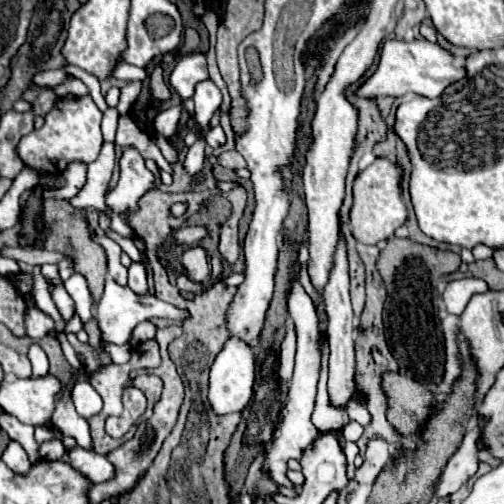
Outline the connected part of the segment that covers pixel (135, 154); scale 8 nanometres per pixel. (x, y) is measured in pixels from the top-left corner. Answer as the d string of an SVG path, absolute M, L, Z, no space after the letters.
M128 146L120 156L120 180L112 192L106 194L106 204L114 212L134 212L136 200L152 188L154 176L146 170L144 158L134 146Z

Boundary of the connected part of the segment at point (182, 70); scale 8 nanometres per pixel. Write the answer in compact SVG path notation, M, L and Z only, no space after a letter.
M194 52L188 56L182 56L170 74L170 84L178 90L180 98L186 100L194 94L194 84L200 80L208 78L206 70L206 54L204 52Z

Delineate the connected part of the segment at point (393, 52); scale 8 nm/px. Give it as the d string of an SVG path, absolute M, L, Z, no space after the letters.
M386 40L380 52L378 68L370 78L362 82L356 90L360 98L378 98L378 96L404 96L404 94L420 94L428 98L440 96L450 84L462 80L466 76L464 68L452 66L452 56L434 42L428 40Z

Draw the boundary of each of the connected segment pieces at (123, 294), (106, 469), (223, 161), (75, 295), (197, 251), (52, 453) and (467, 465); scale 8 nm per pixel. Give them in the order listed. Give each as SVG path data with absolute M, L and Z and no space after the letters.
M108 278L106 280L106 286L104 286L104 294L98 302L98 310L96 310L96 320L100 324L100 330L102 330L102 338L108 340L108 342L114 342L114 344L126 344L130 340L130 332L136 324L140 324L142 320L148 320L148 318L168 318L168 320L180 320L180 310L172 304L166 304L162 300L158 300L156 296L152 296L150 292L148 294L136 294L132 292L128 286L120 286L116 280Z
M76 446L72 452L70 452L70 464L86 474L90 478L90 482L108 482L114 478L114 466L112 462L106 458L106 456L100 456L96 452L88 452L80 446Z
M224 152L224 154L220 154L218 156L218 164L224 166L224 168L232 168L232 170L246 166L244 158L238 152Z
M72 274L66 282L62 282L62 286L70 294L70 298L74 300L74 306L76 306L78 316L82 318L82 322L90 320L94 314L92 314L92 298L90 298L86 278L82 278L80 274Z
M190 246L180 254L180 262L186 268L190 280L208 280L210 278L210 264L202 246Z
M50 440L40 444L40 456L46 460L58 460L62 458L62 454L64 454L64 446L60 440Z
M474 416L460 448L448 460L446 468L442 470L440 478L434 484L434 498L446 498L446 496L454 494L476 472L478 454L480 454L480 450L476 446L478 438L480 438L480 430L476 426L476 416Z

